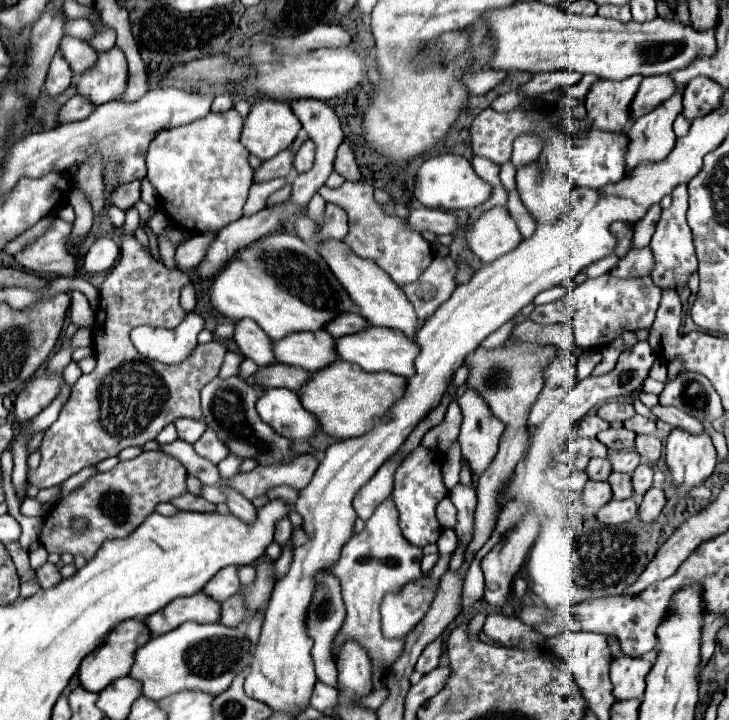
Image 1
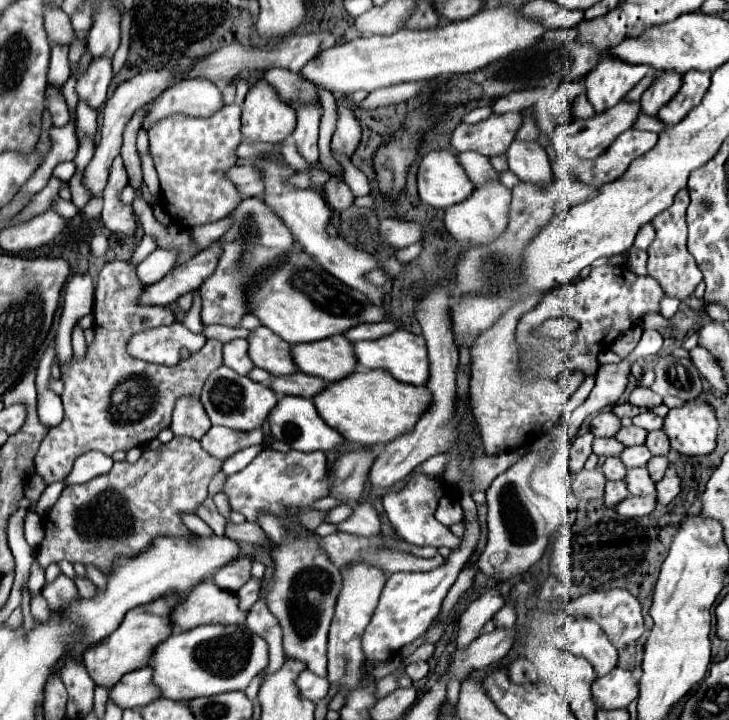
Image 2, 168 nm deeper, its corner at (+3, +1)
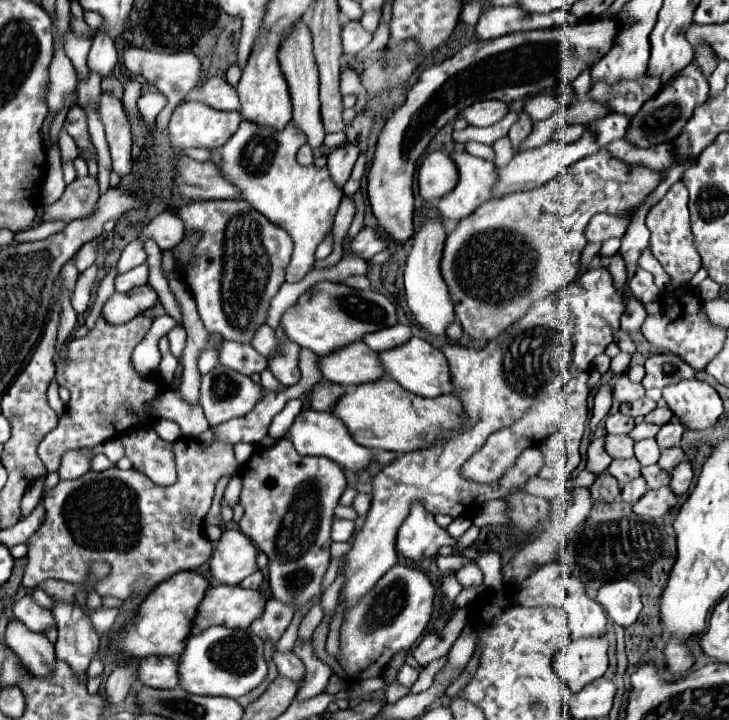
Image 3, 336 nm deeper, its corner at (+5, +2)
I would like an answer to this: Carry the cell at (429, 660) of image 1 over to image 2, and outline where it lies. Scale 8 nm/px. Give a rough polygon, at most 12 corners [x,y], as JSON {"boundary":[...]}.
{"boundary":[[412,663],[406,675],[412,681],[422,681],[428,673],[428,663]]}

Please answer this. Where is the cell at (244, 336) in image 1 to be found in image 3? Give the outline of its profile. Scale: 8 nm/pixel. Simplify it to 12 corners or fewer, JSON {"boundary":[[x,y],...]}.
{"boundary":[[276,330],[268,370],[284,386],[300,380],[300,346]]}

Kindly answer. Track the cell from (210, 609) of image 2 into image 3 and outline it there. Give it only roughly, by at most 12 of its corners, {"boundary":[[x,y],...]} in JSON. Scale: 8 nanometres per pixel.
{"boundary":[[208,586],[192,632],[248,628],[264,608],[258,590]]}

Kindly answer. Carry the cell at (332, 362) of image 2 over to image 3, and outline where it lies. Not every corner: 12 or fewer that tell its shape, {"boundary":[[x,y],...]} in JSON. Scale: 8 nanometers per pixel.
{"boundary":[[352,342],[320,356],[326,380],[356,386],[384,376],[378,354]]}

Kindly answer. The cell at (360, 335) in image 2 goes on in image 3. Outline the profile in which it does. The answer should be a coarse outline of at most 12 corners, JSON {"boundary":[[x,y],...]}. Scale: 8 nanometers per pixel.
{"boundary":[[404,324],[366,334],[362,340],[376,352],[400,346],[410,338]]}

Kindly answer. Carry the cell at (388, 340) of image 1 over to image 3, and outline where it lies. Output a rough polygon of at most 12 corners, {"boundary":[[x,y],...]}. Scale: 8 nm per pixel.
{"boundary":[[412,336],[378,352],[388,378],[418,396],[452,392],[444,354]]}

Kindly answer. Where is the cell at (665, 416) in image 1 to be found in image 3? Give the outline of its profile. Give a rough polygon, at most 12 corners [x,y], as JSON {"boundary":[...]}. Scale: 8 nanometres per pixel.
{"boundary":[[620,376],[614,396],[620,402],[644,398],[644,386]]}

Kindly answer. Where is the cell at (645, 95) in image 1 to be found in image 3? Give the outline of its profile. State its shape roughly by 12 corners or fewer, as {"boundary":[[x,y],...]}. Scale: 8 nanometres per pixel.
{"boundary":[[586,128],[576,142],[550,140],[498,168],[494,196],[532,190],[600,150]]}

